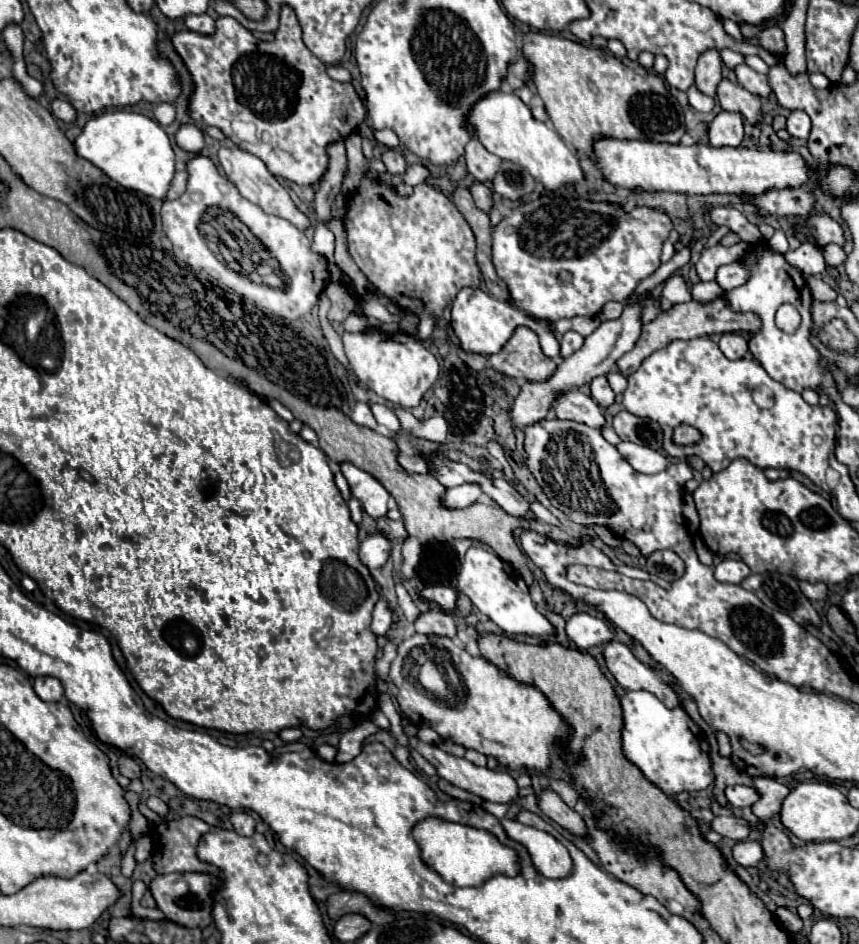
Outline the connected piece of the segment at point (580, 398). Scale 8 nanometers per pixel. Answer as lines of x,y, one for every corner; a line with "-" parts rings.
577,389
559,393
553,403
553,409
555,409
557,419
571,419
571,421
595,427
595,429
601,429
605,425
605,417
599,405
589,395

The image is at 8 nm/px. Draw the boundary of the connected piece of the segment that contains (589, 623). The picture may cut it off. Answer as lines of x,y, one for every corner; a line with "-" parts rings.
589,613
571,615
571,619
567,621
567,635
581,651
595,645
605,645
613,639
607,623

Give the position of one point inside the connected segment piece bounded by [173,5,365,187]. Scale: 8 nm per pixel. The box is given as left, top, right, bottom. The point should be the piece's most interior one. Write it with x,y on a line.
280,86

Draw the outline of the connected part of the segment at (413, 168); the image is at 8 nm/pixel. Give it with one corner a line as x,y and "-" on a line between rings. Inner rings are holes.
415,163
415,165
409,165
409,167
407,167
407,173
403,175
403,179
405,179
405,183
407,183
407,185
417,187
417,185
425,183
429,175
430,171
426,167
419,165
419,163

